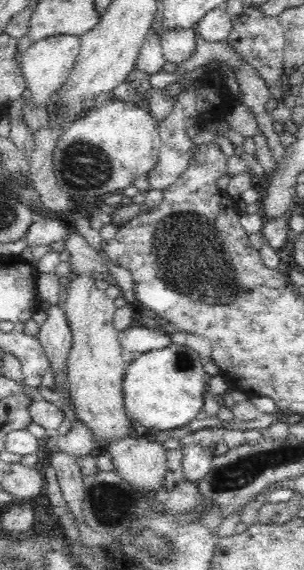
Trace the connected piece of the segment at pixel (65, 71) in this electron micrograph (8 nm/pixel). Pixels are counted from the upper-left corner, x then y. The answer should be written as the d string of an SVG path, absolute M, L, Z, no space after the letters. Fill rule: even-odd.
M55 35L33 42L21 55L21 72L27 83L26 93L29 99L39 107L45 106L45 102L68 79L69 73L77 62L80 51L81 39L75 35Z

